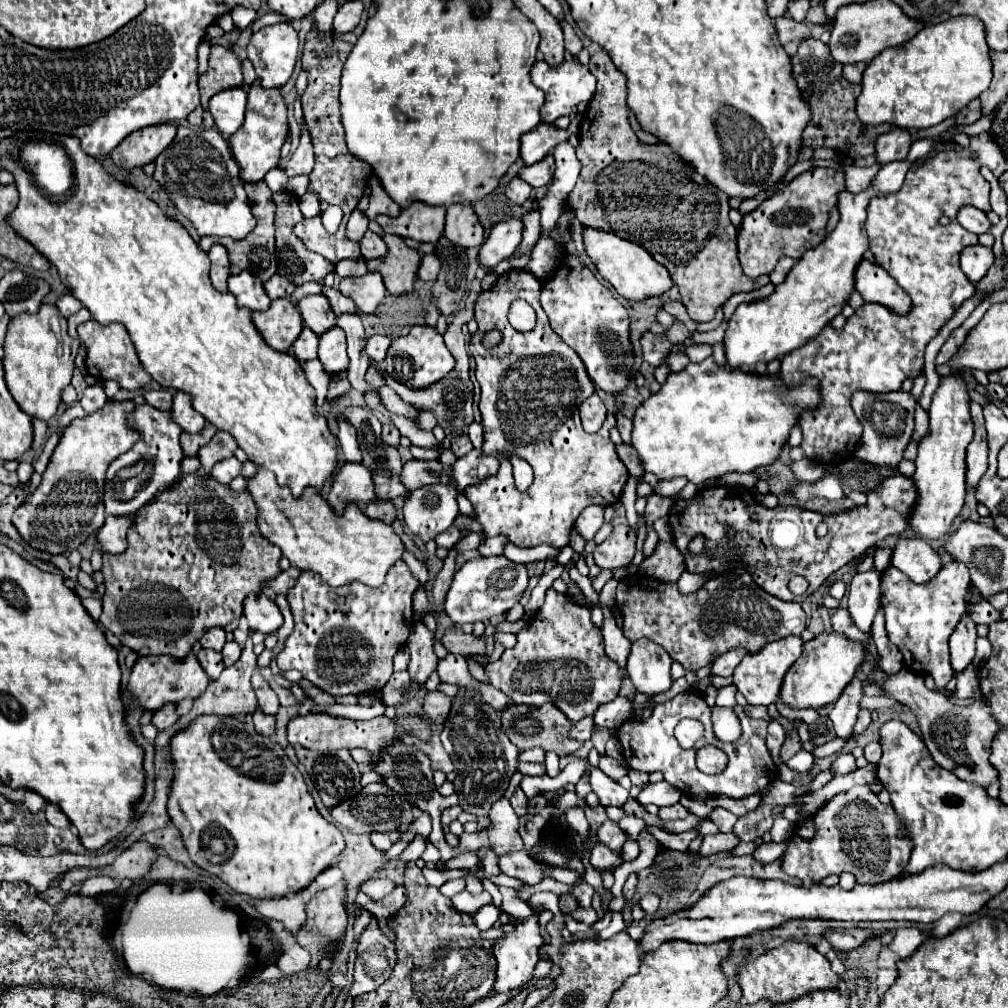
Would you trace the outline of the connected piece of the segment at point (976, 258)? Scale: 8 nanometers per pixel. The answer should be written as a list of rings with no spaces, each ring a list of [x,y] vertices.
[[[974,245],[974,247],[968,247],[962,251],[960,255],[960,265],[962,265],[962,271],[966,273],[966,277],[976,285],[984,273],[988,273],[990,265],[994,263],[994,253],[990,247],[984,247],[984,245]]]

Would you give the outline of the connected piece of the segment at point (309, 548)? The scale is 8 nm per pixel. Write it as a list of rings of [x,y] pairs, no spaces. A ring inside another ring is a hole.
[[[258,467],[256,477],[250,479],[248,491],[252,493],[252,497],[256,501],[256,507],[258,507],[258,527],[262,531],[262,535],[268,537],[268,541],[272,541],[274,545],[280,547],[282,555],[290,561],[292,567],[298,567],[302,571],[314,571],[332,587],[342,587],[342,585],[348,585],[352,581],[360,581],[368,587],[380,587],[384,583],[384,577],[386,577],[388,569],[398,559],[402,559],[404,543],[394,533],[392,525],[366,517],[360,511],[360,507],[354,505],[354,503],[350,503],[346,507],[344,515],[338,517],[332,511],[332,507],[328,505],[328,501],[324,501],[314,489],[306,489],[300,499],[294,499],[292,493],[286,487],[278,485],[274,473],[264,469],[264,467]]]

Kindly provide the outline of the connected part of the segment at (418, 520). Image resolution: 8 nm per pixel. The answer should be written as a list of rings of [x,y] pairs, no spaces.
[[[428,485],[412,491],[404,503],[404,521],[408,529],[424,543],[446,531],[458,511],[458,489],[454,485]]]

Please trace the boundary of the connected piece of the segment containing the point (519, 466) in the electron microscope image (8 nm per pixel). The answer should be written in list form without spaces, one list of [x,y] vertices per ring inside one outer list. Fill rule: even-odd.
[[[508,453],[506,457],[512,461],[512,467],[514,467],[514,479],[516,479],[518,489],[528,489],[528,483],[532,481],[532,467],[530,467],[524,459],[516,457],[516,453]]]

